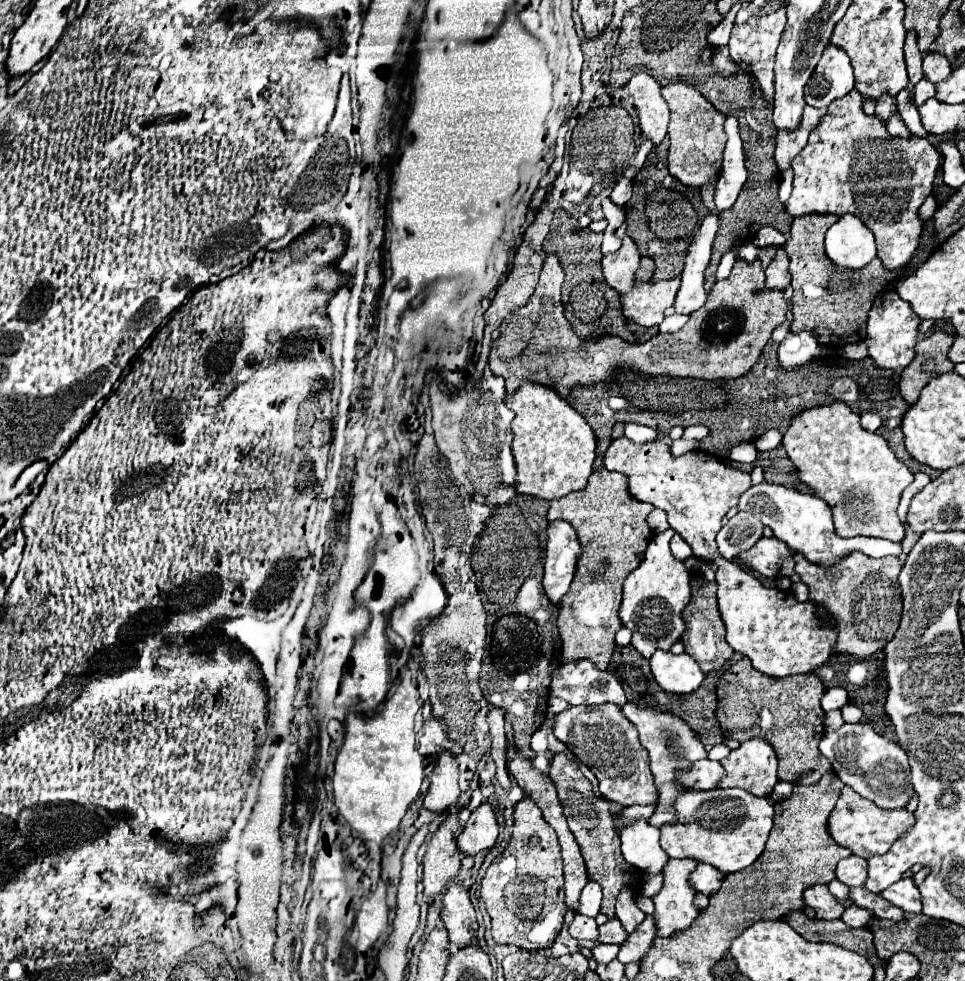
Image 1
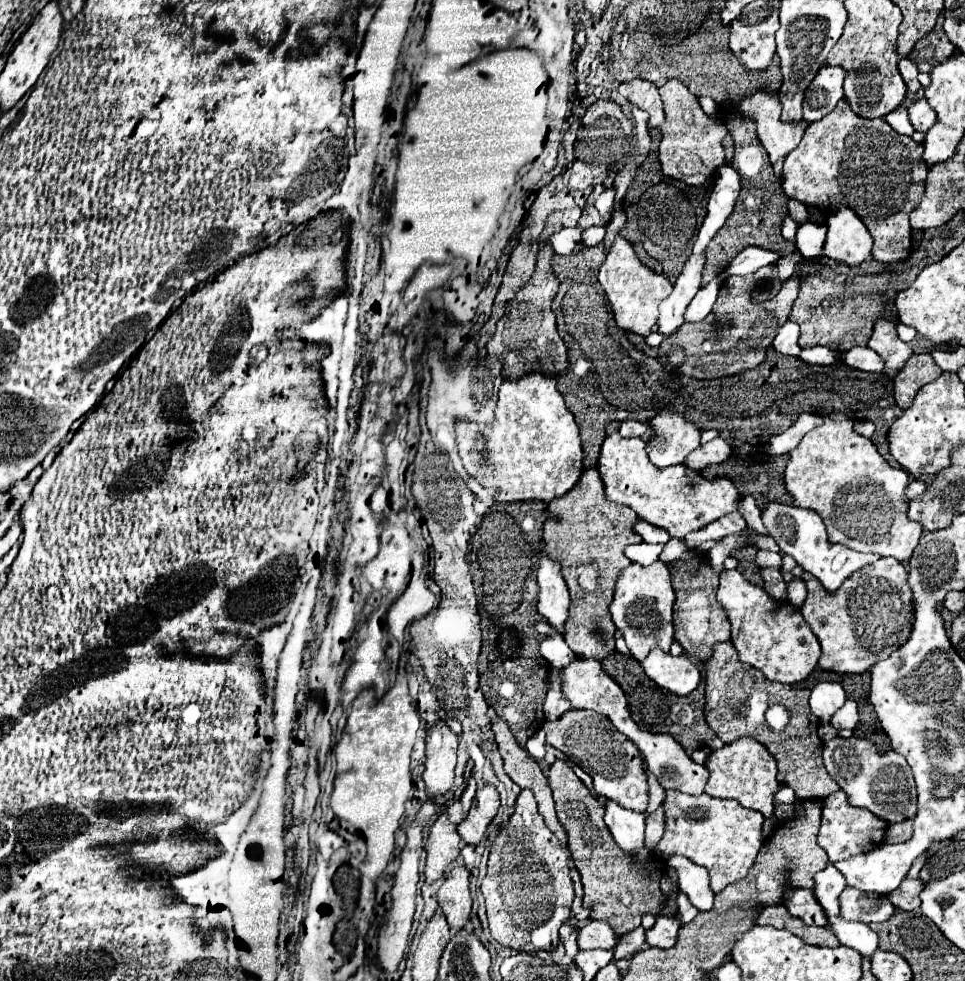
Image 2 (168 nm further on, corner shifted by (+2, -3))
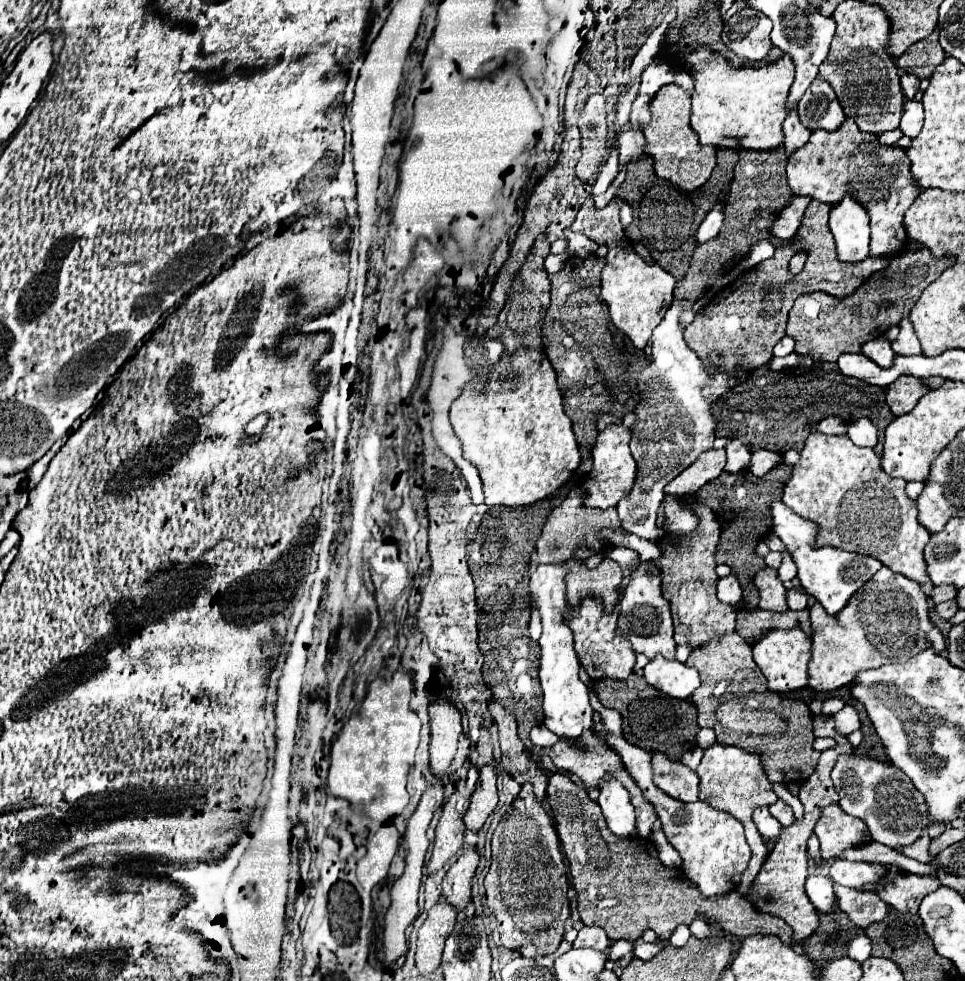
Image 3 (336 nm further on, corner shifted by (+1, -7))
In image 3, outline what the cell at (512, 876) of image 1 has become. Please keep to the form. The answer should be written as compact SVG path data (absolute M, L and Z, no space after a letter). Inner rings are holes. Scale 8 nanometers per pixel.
M525 783L493 833L491 869L485 875L485 903L497 919L503 947L519 951L527 959L555 953L563 925L571 915L567 889L569 879L559 837L547 811L535 799L533 787Z

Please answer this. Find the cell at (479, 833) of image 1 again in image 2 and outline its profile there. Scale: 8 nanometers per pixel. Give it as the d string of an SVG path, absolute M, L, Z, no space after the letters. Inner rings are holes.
M484 783L476 791L468 817L458 825L458 833L462 841L468 845L478 845L486 833L486 827L498 813L498 807L500 807L500 797L496 787L490 783Z

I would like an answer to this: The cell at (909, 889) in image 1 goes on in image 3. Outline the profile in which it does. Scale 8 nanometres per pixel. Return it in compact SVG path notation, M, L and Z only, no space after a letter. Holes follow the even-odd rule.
M903 871L903 875L897 875L897 879L889 887L879 891L879 897L897 911L917 913L921 899L935 891L939 885L941 883L937 877L909 875Z

